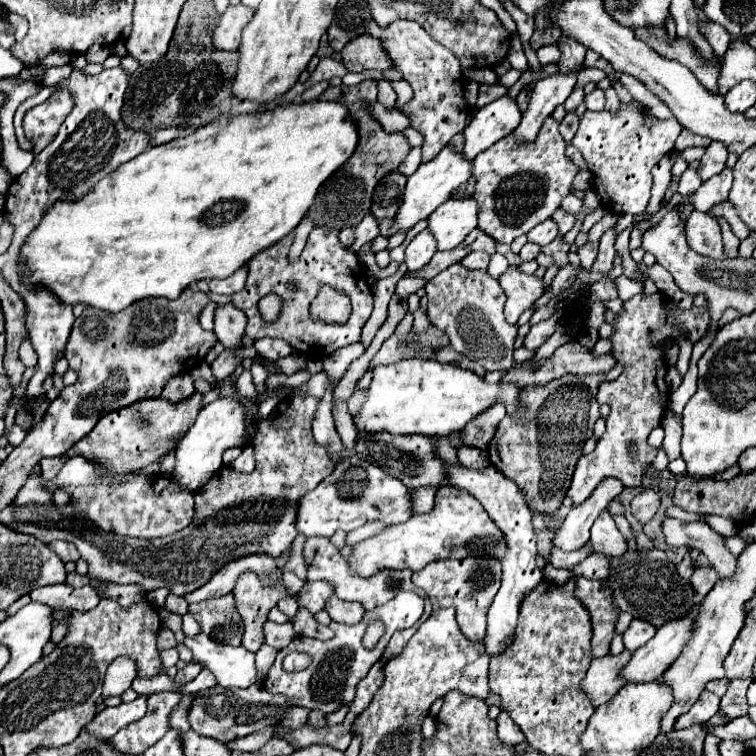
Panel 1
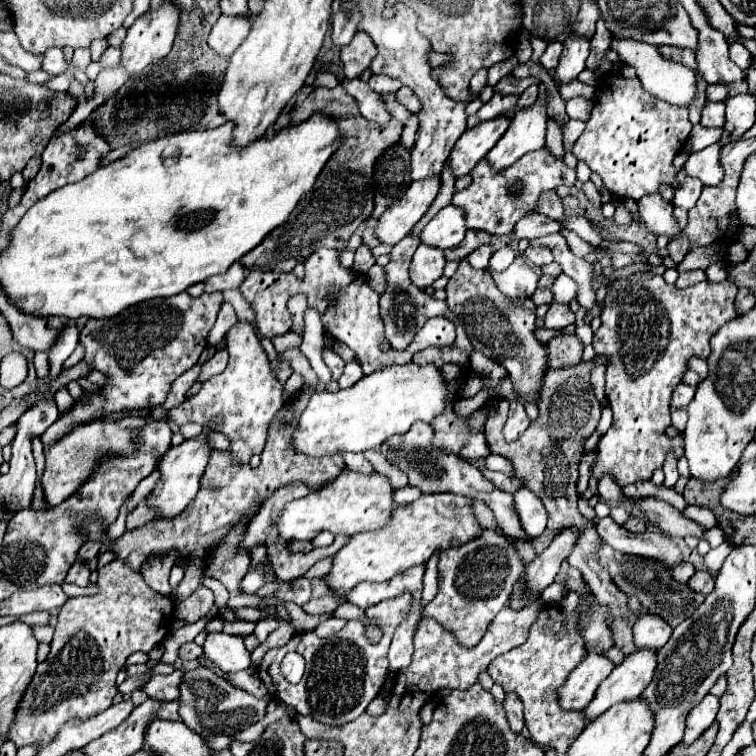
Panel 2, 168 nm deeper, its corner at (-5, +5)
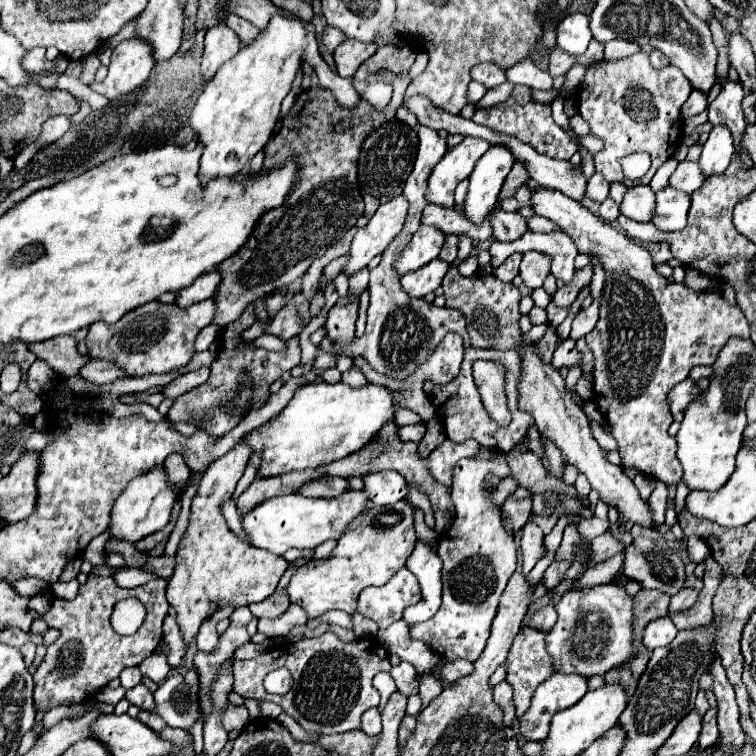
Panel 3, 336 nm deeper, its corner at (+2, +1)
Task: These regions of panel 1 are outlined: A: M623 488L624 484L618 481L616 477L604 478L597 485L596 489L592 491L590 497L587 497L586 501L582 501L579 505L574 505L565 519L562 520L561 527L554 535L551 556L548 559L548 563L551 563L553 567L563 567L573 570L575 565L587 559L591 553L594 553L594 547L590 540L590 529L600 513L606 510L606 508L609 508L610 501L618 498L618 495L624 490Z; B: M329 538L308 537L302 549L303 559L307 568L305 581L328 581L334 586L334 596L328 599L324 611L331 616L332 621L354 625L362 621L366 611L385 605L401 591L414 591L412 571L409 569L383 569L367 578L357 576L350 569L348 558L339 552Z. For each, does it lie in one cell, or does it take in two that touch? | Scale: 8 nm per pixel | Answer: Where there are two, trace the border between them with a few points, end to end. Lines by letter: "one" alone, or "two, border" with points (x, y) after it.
A: two, border (590, 540), (573, 550), (565, 550), (553, 544)
B: two, border (334, 596), (338, 596), (343, 600), (357, 601), (366, 610)

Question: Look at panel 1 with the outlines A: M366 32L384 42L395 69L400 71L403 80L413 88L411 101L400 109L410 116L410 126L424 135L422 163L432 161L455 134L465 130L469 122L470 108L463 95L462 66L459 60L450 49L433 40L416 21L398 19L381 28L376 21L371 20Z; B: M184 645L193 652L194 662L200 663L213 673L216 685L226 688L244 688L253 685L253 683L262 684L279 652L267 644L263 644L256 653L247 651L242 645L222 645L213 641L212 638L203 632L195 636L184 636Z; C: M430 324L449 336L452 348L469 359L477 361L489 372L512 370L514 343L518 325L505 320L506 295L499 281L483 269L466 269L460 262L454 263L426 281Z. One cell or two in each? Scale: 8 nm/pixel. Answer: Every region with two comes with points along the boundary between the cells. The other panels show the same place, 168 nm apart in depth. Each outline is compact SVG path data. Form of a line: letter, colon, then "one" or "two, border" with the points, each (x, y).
A: one
B: two, border (255, 653), (255, 668), (256, 682)
C: one

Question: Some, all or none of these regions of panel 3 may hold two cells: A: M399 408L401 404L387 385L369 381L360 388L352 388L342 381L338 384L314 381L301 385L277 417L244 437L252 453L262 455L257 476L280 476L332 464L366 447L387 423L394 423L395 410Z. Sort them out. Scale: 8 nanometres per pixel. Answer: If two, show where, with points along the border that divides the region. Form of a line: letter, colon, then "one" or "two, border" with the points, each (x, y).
A: one

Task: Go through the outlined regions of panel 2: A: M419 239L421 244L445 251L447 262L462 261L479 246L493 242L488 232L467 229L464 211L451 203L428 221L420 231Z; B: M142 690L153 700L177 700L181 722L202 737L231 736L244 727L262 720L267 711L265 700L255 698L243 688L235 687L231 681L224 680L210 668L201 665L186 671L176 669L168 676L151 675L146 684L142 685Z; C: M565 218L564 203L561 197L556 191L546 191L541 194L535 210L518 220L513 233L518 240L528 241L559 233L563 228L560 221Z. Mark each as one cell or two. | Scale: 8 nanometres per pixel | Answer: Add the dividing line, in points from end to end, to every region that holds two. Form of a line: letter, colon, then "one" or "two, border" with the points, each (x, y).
A: two, border (467, 229), (461, 241), (445, 251)
B: two, border (184, 671), (178, 687), (178, 700)
C: two, border (532, 211), (545, 214), (559, 221)

